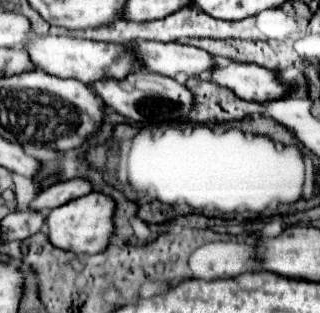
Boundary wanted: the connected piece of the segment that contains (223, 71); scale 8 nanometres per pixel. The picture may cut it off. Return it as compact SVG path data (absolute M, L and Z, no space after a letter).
M227 60L227 64L217 64L213 74L213 82L231 88L239 98L253 102L271 102L285 98L293 86L285 84L275 70L267 70L255 64L241 64Z

